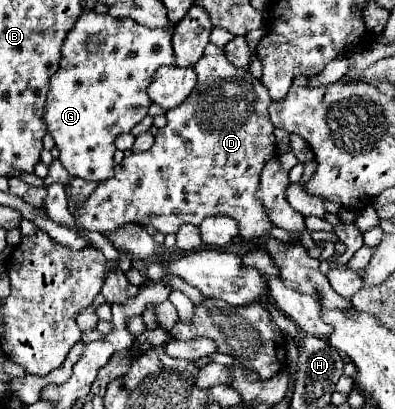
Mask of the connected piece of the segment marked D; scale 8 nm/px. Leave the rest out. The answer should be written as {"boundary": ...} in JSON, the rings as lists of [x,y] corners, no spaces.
{"boundary":[[[213,43],[205,47],[203,57],[197,61],[193,69],[199,79],[197,89],[193,89],[193,93],[179,107],[173,107],[165,113],[167,125],[155,135],[155,143],[149,151],[125,157],[119,167],[115,165],[113,177],[101,181],[97,189],[89,195],[89,199],[75,209],[75,225],[79,229],[101,233],[101,229],[113,229],[113,225],[137,223],[151,225],[161,233],[177,233],[183,223],[201,225],[201,221],[207,217],[231,217],[239,225],[237,239],[245,243],[253,243],[257,239],[255,247],[269,253],[269,257],[273,259],[285,281],[289,281],[289,285],[297,285],[297,289],[315,297],[319,297],[317,289],[321,289],[323,305],[335,309],[349,309],[351,303],[331,289],[327,277],[319,271],[319,259],[311,259],[301,243],[283,243],[279,239],[265,237],[273,229],[273,223],[267,217],[263,201],[255,195],[259,191],[261,169],[267,157],[275,155],[275,127],[269,121],[267,113],[267,107],[271,103],[267,89],[247,69],[231,65],[225,57],[223,47],[217,47]]]}

